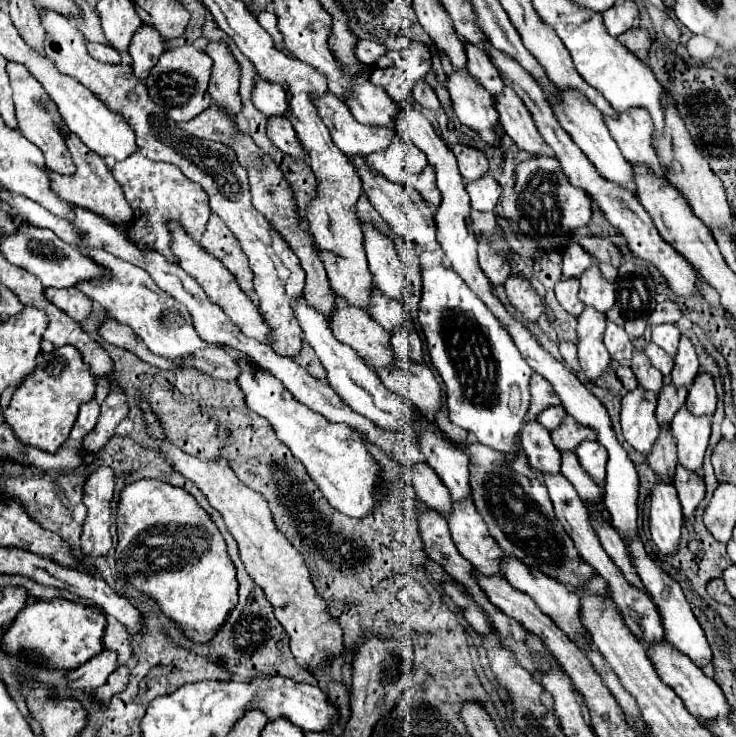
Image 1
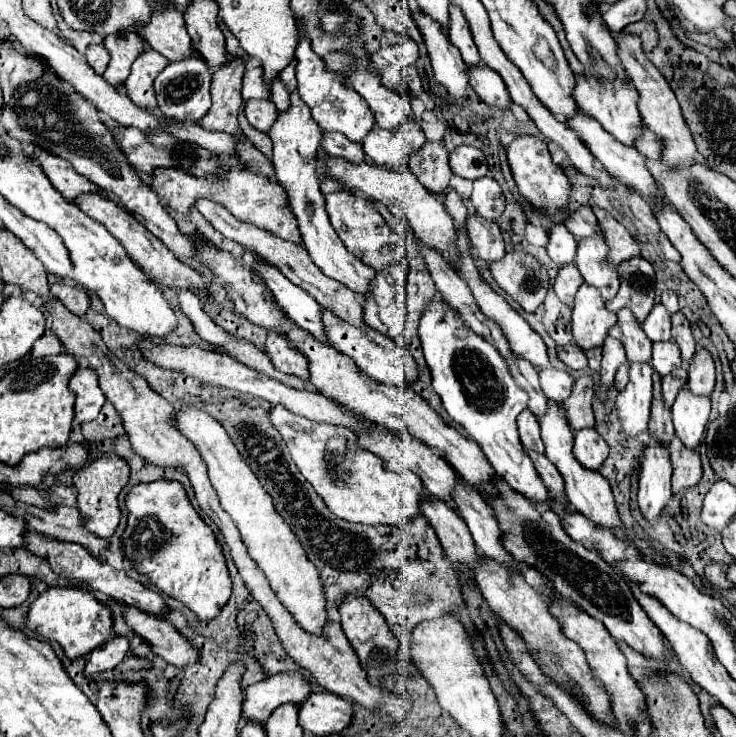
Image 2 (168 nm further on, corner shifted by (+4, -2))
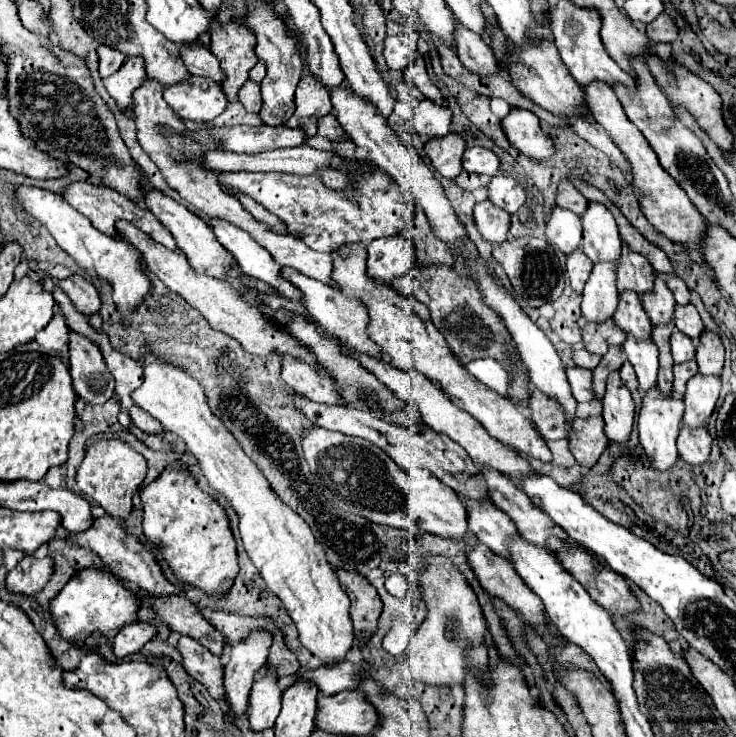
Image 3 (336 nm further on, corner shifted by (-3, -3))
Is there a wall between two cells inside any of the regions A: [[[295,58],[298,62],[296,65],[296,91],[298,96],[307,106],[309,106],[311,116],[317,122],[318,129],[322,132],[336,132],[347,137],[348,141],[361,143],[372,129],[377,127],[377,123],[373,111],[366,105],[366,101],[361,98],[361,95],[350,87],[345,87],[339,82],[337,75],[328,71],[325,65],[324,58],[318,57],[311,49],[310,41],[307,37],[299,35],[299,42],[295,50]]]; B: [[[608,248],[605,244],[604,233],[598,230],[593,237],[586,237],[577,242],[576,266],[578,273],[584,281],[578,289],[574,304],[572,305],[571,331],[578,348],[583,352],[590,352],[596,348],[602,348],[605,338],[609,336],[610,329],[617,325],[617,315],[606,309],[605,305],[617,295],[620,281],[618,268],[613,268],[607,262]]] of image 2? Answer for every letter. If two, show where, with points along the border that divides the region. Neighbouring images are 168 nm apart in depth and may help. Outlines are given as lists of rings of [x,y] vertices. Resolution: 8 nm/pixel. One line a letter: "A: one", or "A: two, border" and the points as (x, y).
A: one
B: two, border (584, 283), (591, 284), (606, 303)

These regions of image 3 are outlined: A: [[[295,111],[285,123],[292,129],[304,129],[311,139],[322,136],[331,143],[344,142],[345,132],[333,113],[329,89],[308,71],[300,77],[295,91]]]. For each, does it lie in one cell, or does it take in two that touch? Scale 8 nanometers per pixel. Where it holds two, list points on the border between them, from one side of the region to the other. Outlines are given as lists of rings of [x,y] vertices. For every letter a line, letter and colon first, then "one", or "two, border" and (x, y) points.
A: two, border (331, 112), (322, 115), (316, 121), (317, 133)

